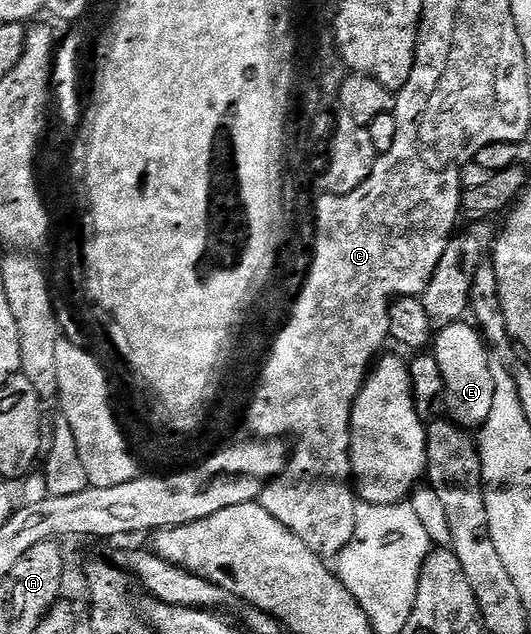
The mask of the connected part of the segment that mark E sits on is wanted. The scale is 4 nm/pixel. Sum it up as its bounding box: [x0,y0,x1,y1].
[434,321,494,429]

